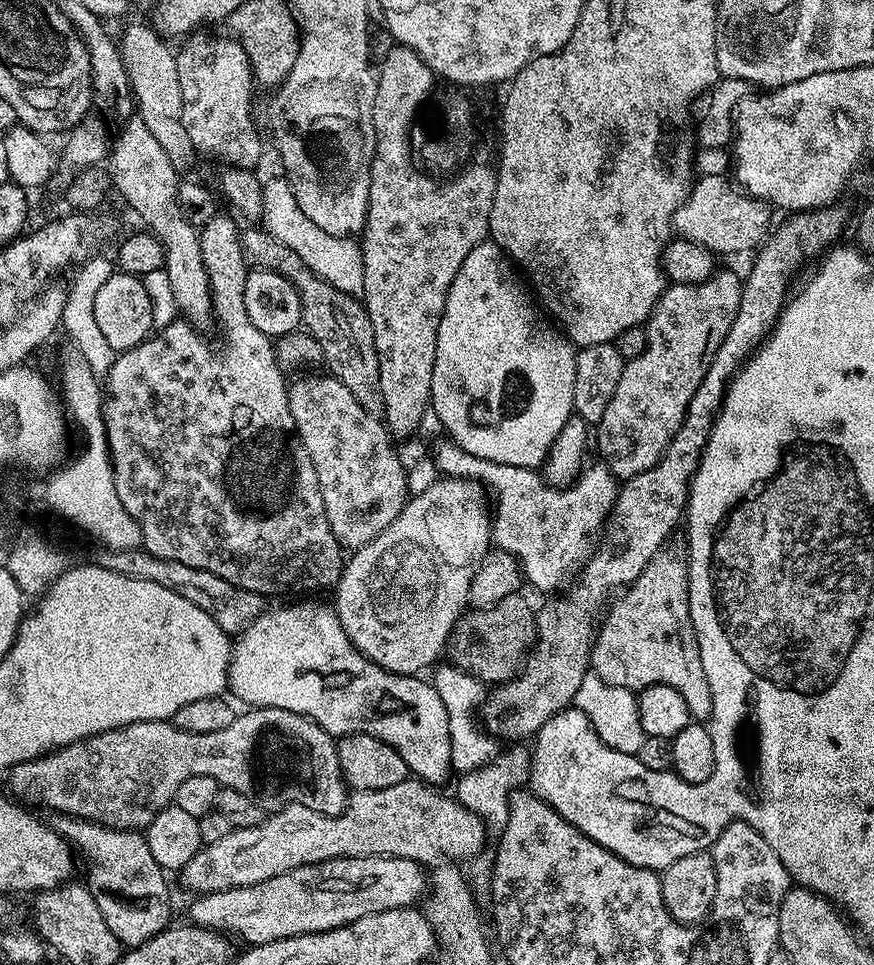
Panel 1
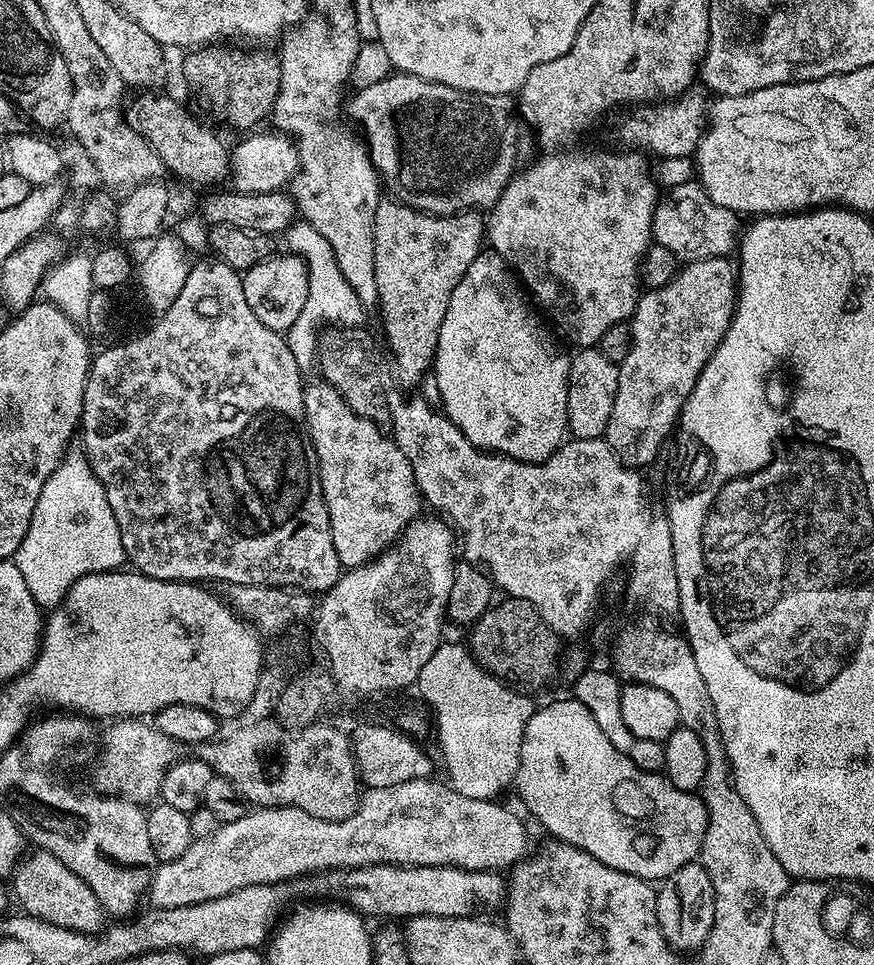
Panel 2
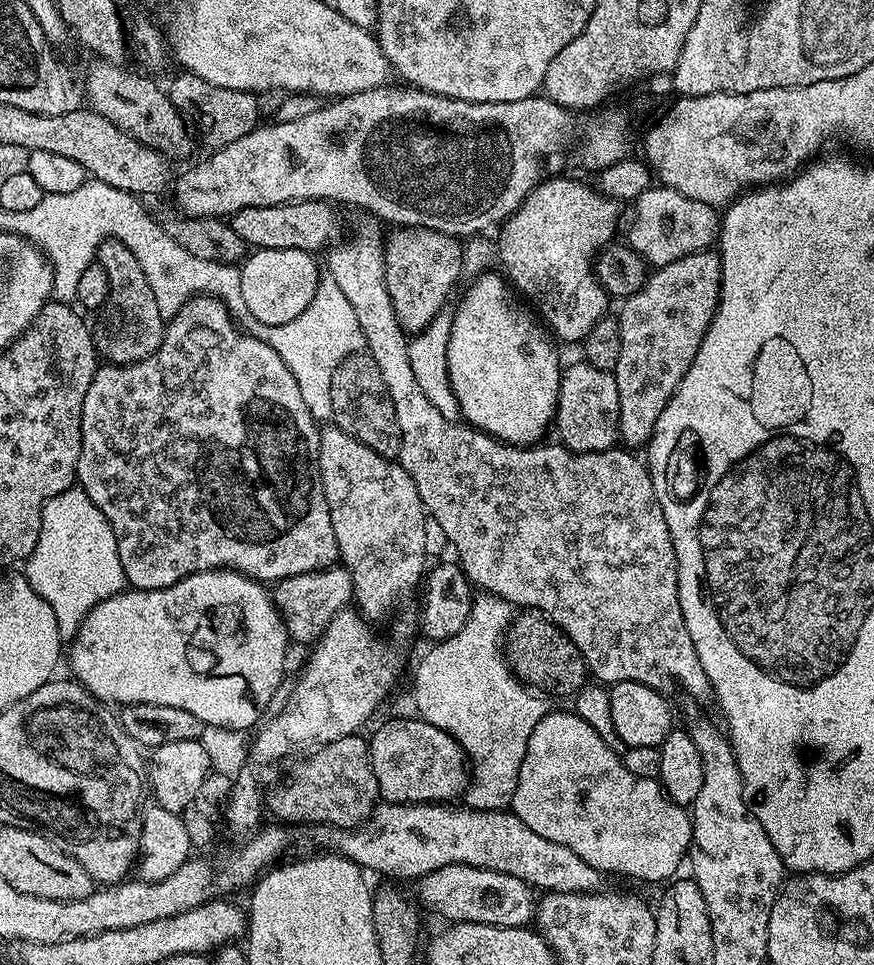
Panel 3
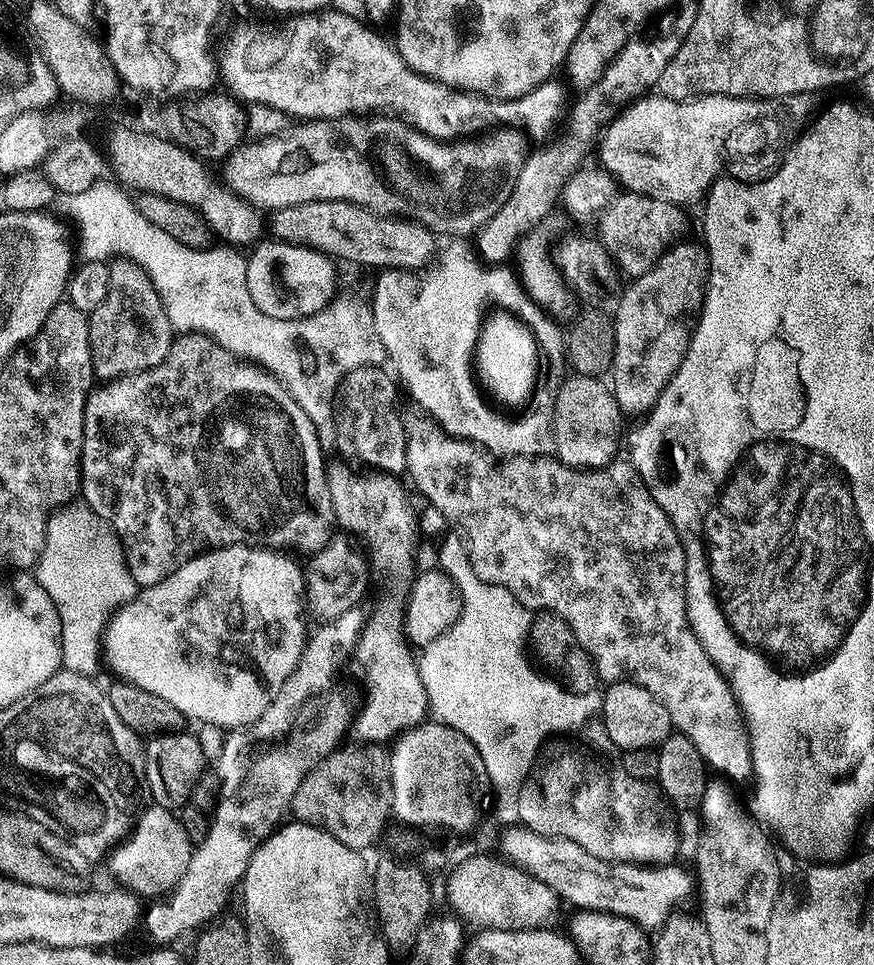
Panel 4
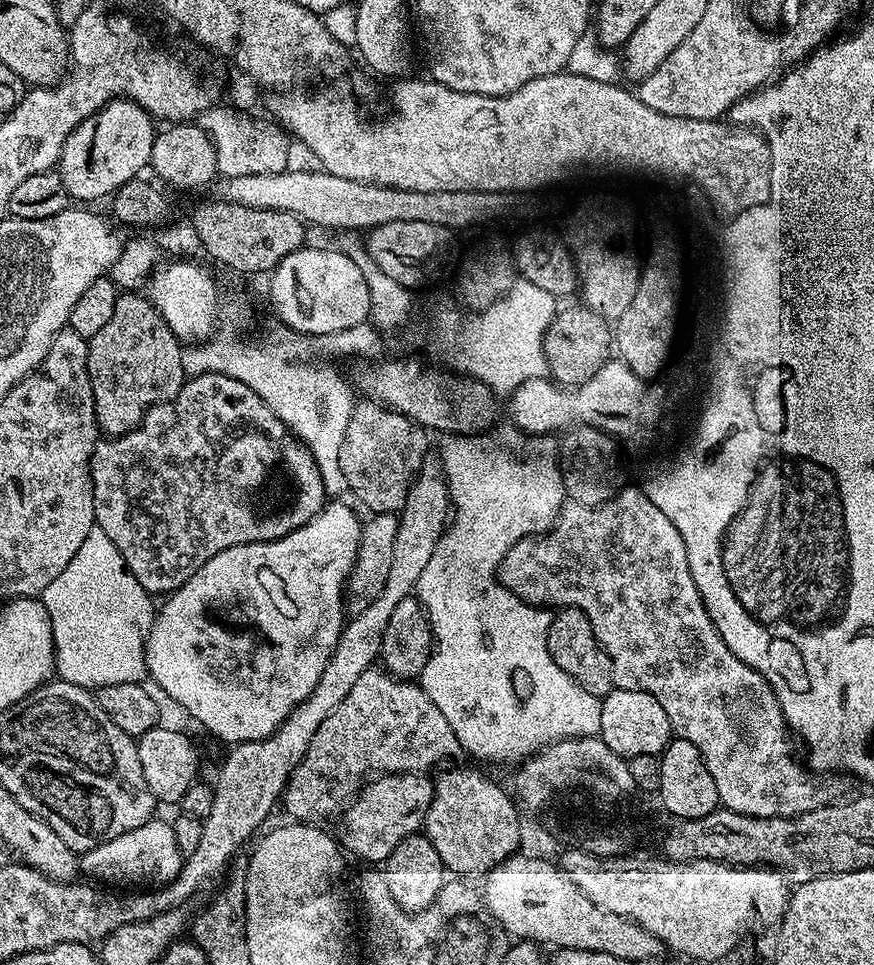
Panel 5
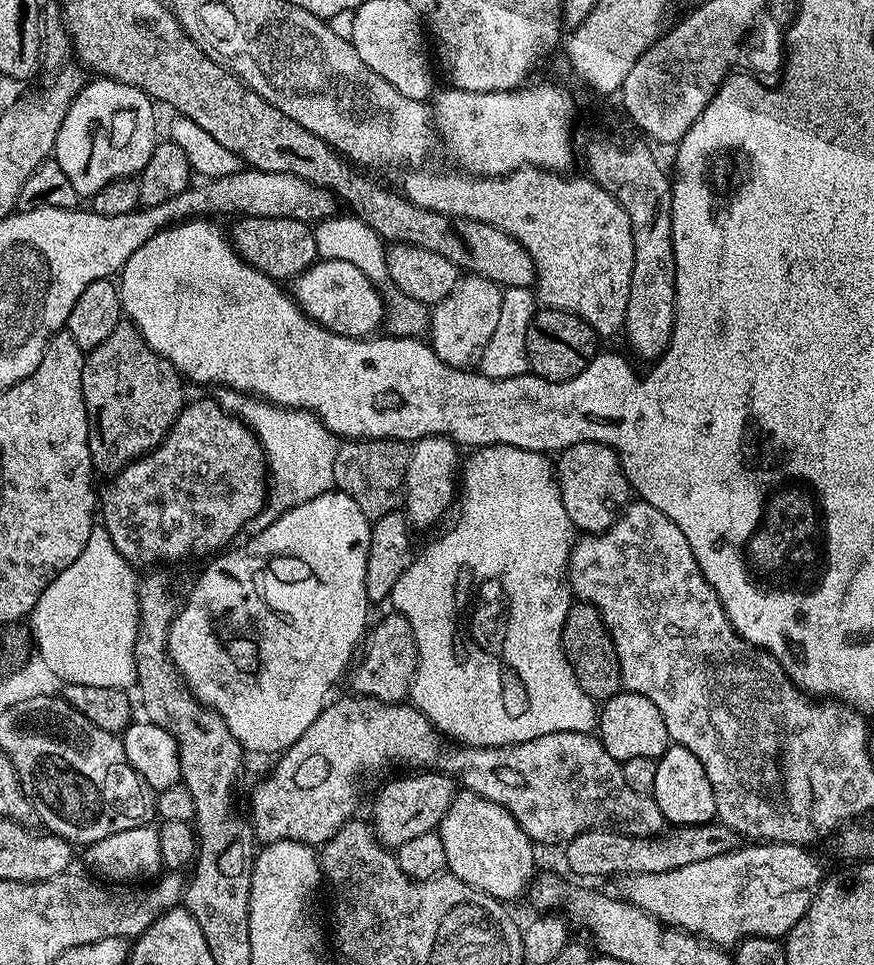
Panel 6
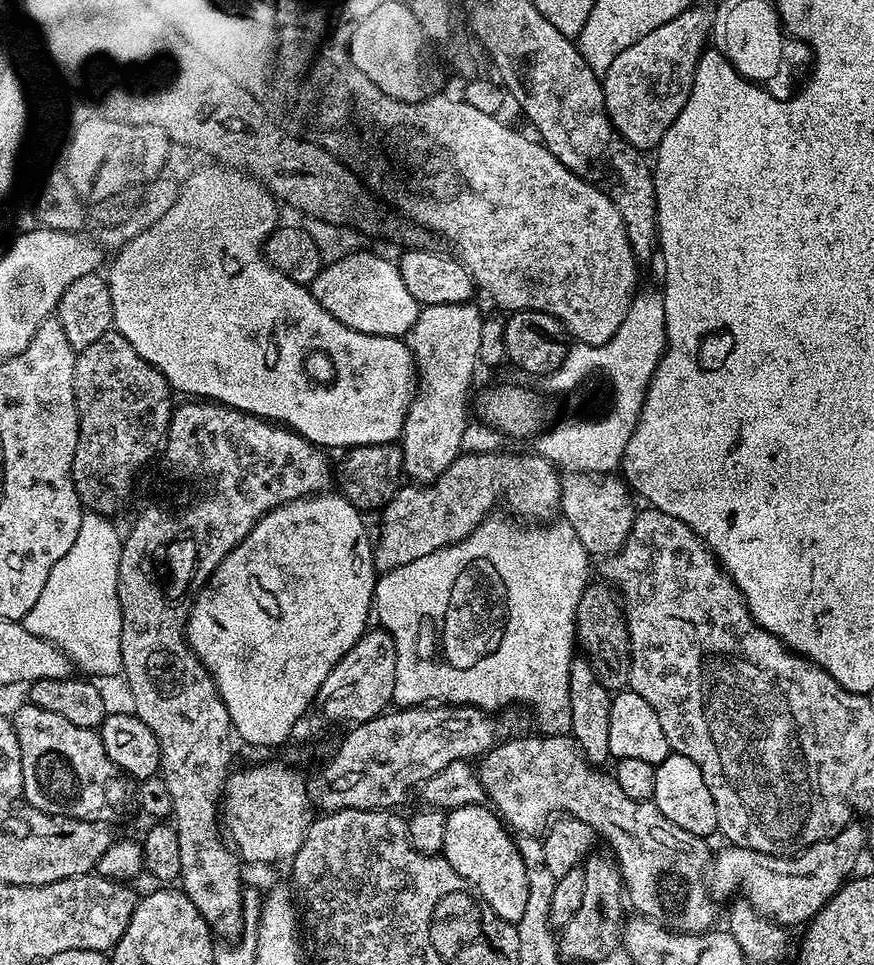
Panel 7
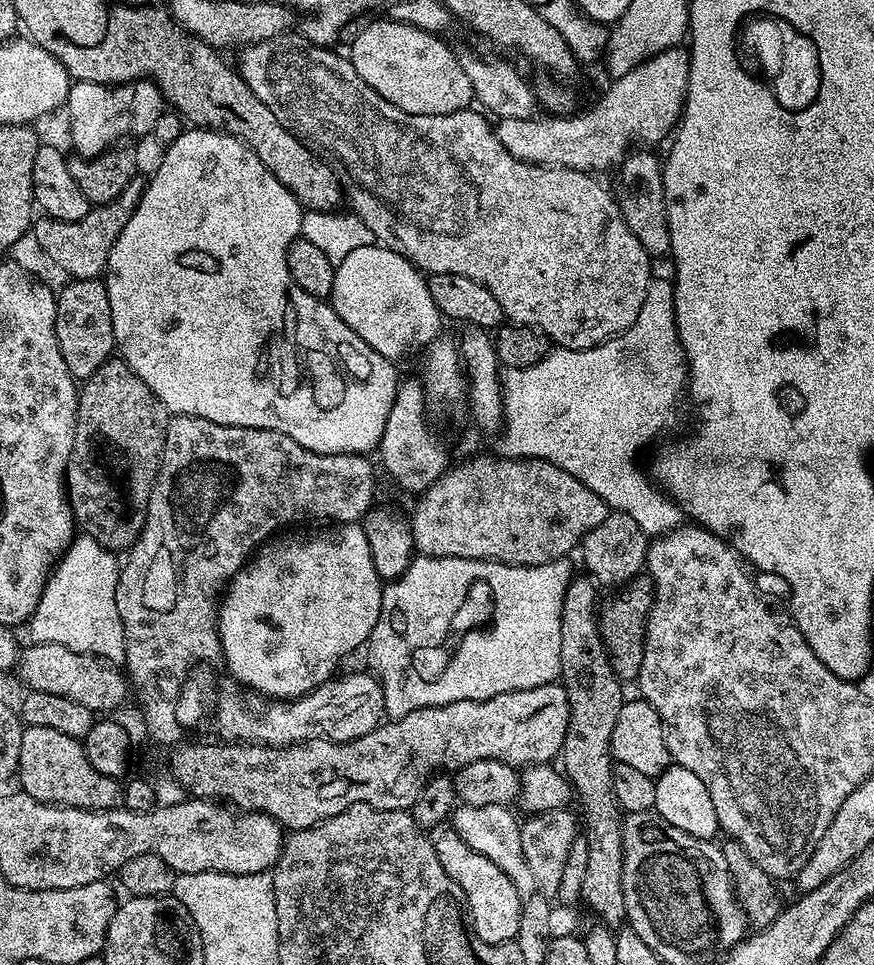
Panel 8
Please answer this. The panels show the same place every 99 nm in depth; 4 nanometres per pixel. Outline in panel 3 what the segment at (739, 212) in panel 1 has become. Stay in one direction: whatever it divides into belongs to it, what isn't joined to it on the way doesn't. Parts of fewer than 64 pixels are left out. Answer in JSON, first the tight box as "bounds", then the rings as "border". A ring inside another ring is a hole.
{"bounds":[627,186,721,269],"border":[[[651,186],[644,191],[640,208],[630,208],[630,218],[627,247],[634,249],[653,269],[695,252],[709,251],[720,235],[721,217],[717,209],[663,186]]]}

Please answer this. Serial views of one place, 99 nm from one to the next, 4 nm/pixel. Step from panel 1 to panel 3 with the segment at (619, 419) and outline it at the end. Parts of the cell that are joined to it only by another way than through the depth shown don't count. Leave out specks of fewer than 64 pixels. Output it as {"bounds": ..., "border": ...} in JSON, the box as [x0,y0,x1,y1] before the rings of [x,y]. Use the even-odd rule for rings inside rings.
{"bounds":[614,250,721,449],"border":[[[712,250],[695,252],[686,258],[678,258],[666,266],[655,269],[642,286],[642,290],[638,290],[623,301],[624,309],[618,312],[622,351],[618,353],[618,366],[614,369],[614,375],[618,382],[620,440],[629,449],[643,449],[652,439],[652,431],[656,428],[662,410],[666,410],[666,406],[672,395],[678,390],[686,370],[690,370],[690,366],[698,354],[698,346],[702,346],[702,338],[720,304],[721,278],[719,255]]]}

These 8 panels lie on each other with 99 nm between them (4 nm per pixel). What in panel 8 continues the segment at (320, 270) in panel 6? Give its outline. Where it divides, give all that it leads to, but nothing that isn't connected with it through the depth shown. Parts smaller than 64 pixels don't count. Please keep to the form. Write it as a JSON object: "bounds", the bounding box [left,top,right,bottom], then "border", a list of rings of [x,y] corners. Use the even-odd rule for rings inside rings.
{"bounds":[330,242,442,362],"border":[[[375,242],[352,248],[336,264],[330,303],[362,342],[393,362],[427,349],[442,332],[442,317],[430,298],[425,273],[402,254]]]}

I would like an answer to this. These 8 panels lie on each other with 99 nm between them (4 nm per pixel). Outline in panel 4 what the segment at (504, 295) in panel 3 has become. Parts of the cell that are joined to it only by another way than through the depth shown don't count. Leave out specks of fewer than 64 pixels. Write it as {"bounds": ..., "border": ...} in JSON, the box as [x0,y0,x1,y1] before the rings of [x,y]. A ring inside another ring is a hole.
{"bounds":[474,310,542,405],"border":[[[496,310],[483,321],[477,338],[474,370],[487,391],[492,391],[504,404],[527,405],[537,391],[536,375],[542,372],[542,351],[536,335],[511,311]]]}

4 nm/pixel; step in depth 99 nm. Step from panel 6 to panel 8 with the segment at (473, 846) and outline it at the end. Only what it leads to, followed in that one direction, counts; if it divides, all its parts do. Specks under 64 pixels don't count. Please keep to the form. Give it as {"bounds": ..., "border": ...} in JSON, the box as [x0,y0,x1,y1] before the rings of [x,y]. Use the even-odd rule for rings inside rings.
{"bounds":[434,831,522,944],"border":[[[456,831],[443,832],[434,840],[438,862],[442,862],[442,870],[446,870],[446,874],[450,874],[450,878],[454,878],[456,885],[464,891],[466,912],[476,939],[487,944],[507,944],[515,941],[522,904],[514,882],[490,858],[471,849]]]}

